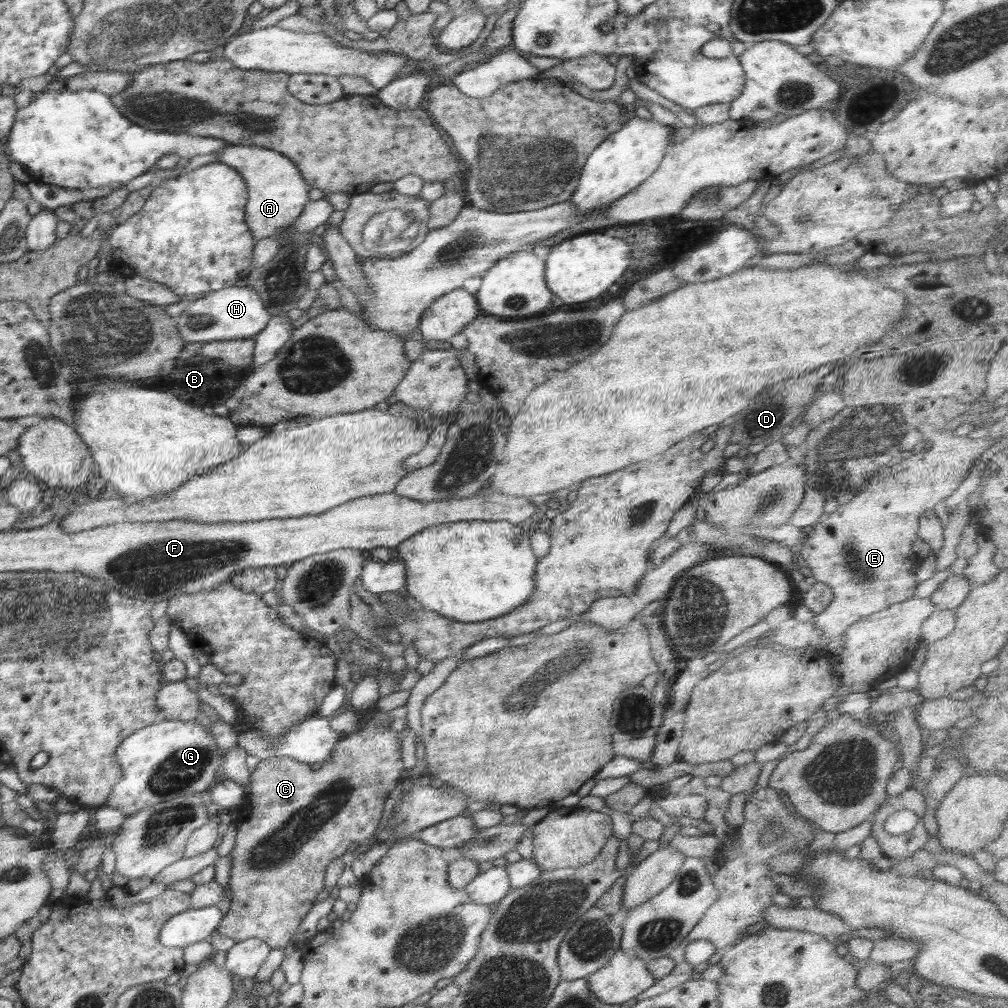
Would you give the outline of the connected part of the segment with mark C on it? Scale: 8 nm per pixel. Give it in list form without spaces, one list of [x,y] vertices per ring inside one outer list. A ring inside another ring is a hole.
[[[365,719],[364,724],[360,726],[358,731],[354,731],[354,733],[350,735],[342,734],[340,741],[338,741],[338,746],[334,747],[332,755],[314,770],[310,768],[309,764],[290,757],[266,758],[258,763],[258,768],[256,768],[250,776],[251,790],[244,797],[244,803],[240,811],[241,816],[236,821],[238,835],[235,839],[234,848],[228,854],[228,857],[232,860],[229,888],[233,893],[233,898],[230,909],[223,915],[222,920],[218,925],[220,936],[233,938],[235,941],[243,941],[249,938],[258,937],[266,942],[271,949],[283,949],[288,942],[294,941],[296,930],[298,930],[300,922],[304,920],[304,917],[316,902],[318,893],[324,889],[324,876],[328,864],[330,864],[334,858],[341,857],[343,853],[346,853],[351,844],[361,845],[368,843],[375,835],[380,818],[382,818],[384,801],[396,786],[398,778],[401,777],[401,773],[406,770],[404,768],[404,763],[401,762],[401,740],[398,736],[399,733],[396,733],[396,731],[392,730],[390,727],[384,727],[384,722],[378,723],[370,721],[370,723],[367,724]],[[302,848],[314,854],[314,858],[310,858],[308,864],[320,864],[320,866],[294,866],[294,856],[296,856],[296,852],[302,850]]]

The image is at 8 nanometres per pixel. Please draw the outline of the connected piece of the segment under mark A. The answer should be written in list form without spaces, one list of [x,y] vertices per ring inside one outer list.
[[[231,145],[218,151],[217,161],[236,169],[246,181],[248,198],[245,221],[256,242],[271,237],[280,228],[290,226],[310,202],[310,183],[304,180],[292,160],[274,150],[253,145]]]

